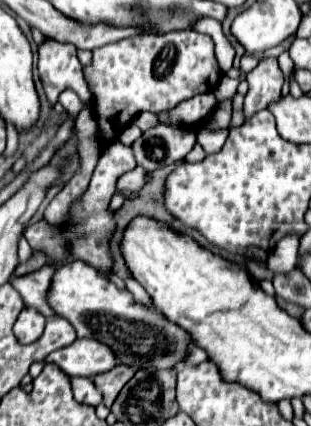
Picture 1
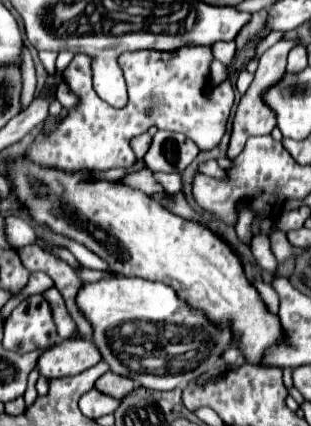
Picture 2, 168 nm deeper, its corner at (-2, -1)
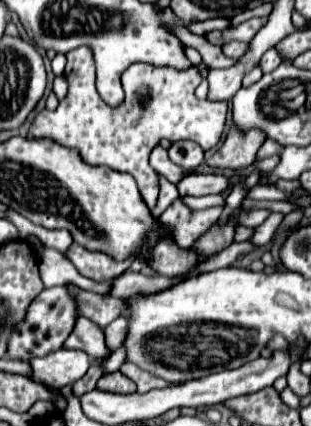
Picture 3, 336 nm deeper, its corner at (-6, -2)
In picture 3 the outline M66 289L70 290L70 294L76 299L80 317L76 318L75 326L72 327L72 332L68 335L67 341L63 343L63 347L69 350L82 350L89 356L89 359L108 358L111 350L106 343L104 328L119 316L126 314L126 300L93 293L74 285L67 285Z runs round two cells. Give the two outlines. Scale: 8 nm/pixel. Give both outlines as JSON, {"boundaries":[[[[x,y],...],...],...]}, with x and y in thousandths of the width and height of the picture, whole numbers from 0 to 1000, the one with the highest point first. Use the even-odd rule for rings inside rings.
{"boundaries":[[[[215,669],[212,678],[244,702],[254,739],[325,770],[341,770],[354,756],[405,737],[405,704],[392,700],[299,688],[238,669]]],[[[257,742],[244,746],[241,765],[203,815],[222,822],[264,822],[286,843],[347,840],[357,831],[341,805],[334,770],[305,763],[305,756]]]]}

